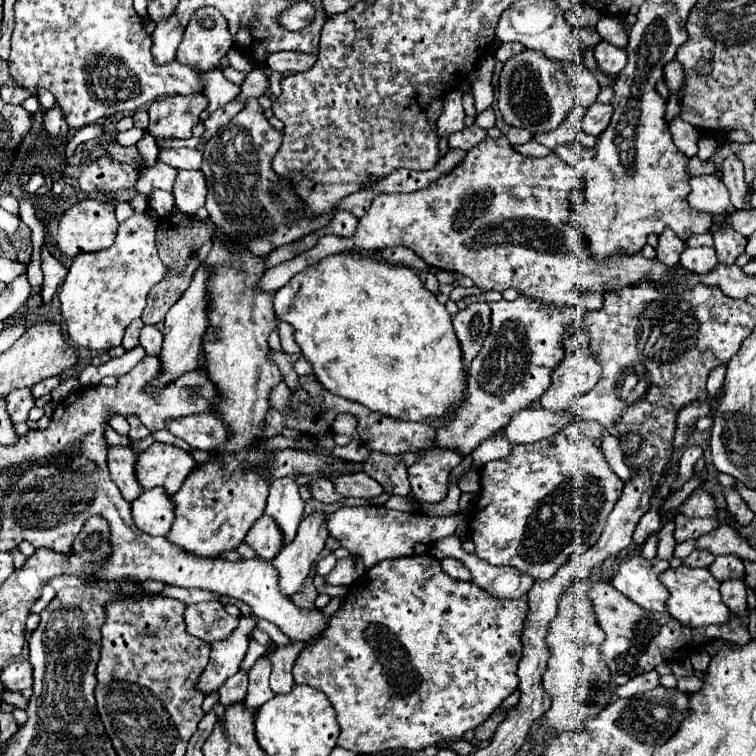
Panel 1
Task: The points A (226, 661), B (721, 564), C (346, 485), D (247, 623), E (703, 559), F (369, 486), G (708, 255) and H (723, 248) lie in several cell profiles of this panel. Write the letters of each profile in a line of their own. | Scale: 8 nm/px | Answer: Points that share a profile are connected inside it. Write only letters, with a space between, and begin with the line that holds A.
A D
B
C F
E
G
H

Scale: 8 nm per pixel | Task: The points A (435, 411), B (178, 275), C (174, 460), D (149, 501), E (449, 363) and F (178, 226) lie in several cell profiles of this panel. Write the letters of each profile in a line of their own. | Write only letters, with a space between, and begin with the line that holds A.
A E
B F
C
D

